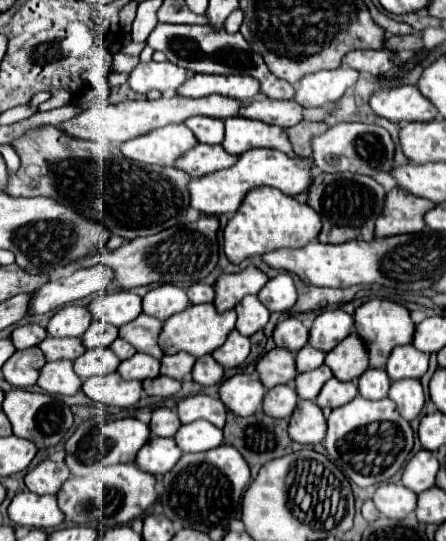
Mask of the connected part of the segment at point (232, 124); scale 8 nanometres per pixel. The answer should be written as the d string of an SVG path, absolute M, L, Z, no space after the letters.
M241 116L225 120L225 140L223 146L229 154L243 154L253 148L275 148L287 156L295 156L289 136L279 126L269 126L265 122L247 120Z

